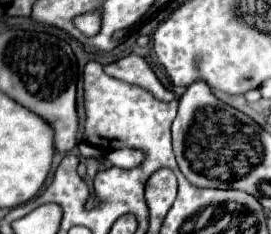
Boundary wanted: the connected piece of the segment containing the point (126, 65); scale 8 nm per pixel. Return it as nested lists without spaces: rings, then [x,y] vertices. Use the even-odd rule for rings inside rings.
[[[124,56],[112,64],[106,64],[104,66],[104,72],[118,78],[118,80],[124,80],[128,84],[136,84],[136,86],[142,86],[144,90],[152,92],[158,100],[164,100],[164,102],[170,102],[174,100],[174,92],[166,90],[160,80],[156,78],[156,74],[152,72],[152,68],[146,64],[144,58],[140,56]]]

